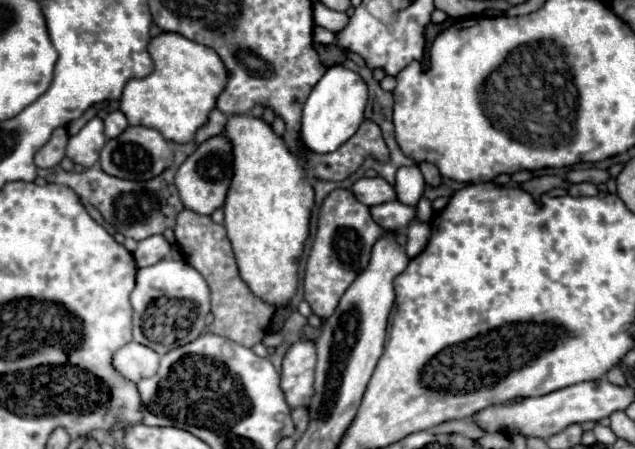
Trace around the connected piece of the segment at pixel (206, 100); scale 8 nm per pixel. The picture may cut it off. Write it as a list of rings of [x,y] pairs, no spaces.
[[[164,32],[152,38],[148,50],[154,60],[154,72],[146,78],[132,78],[126,82],[120,110],[130,124],[152,126],[170,142],[192,142],[196,130],[208,122],[208,114],[216,108],[216,98],[226,86],[226,66],[212,48],[200,46],[182,34]]]

